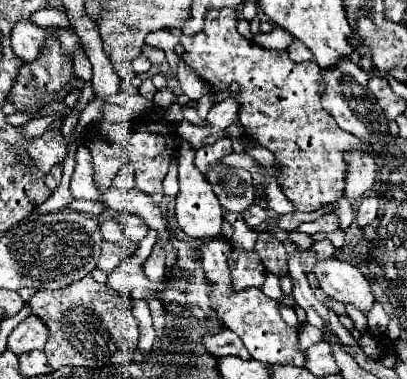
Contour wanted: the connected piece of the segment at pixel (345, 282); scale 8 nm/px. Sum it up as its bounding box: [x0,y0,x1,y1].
[315,256,375,312]

